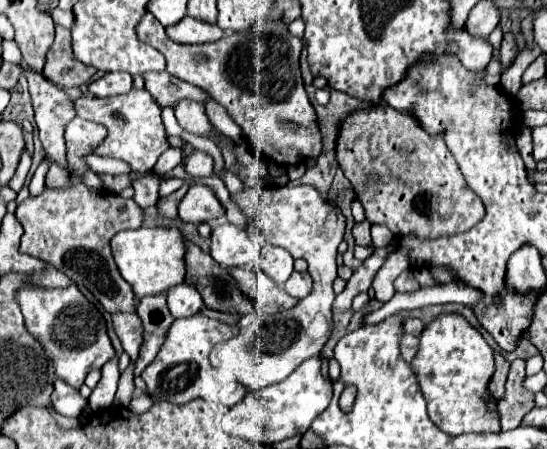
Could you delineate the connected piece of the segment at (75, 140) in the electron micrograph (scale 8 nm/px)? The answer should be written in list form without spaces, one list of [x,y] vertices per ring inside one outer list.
[[[72,118],[66,126],[66,148],[68,148],[68,162],[74,168],[76,176],[84,180],[86,186],[96,190],[106,190],[100,178],[82,162],[82,156],[90,154],[90,148],[100,144],[106,136],[106,128],[96,122],[86,122],[82,118]]]

